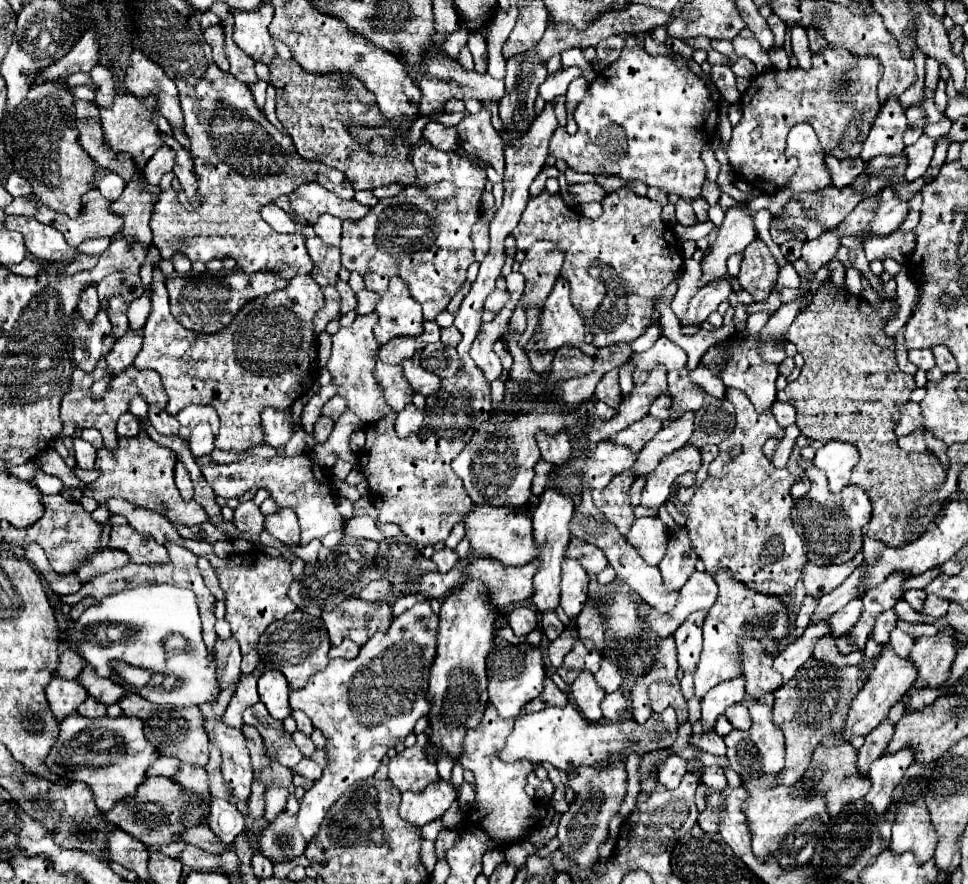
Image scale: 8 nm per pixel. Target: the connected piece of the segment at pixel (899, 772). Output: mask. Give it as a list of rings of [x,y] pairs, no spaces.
[[[903,748],[895,754],[883,754],[869,766],[867,776],[871,780],[871,790],[865,796],[865,804],[869,804],[877,812],[877,816],[883,816],[887,812],[891,792],[899,784],[911,762],[913,762],[911,748]]]

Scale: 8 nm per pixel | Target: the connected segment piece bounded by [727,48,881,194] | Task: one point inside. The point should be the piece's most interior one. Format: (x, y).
(824, 96)

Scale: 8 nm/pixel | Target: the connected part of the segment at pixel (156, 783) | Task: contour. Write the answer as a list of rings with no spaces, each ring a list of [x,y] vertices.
[[[159,776],[159,778],[147,778],[137,788],[135,796],[117,802],[115,808],[111,808],[105,816],[107,816],[107,822],[131,834],[139,842],[145,842],[147,846],[161,846],[161,844],[175,842],[177,840],[175,834],[181,832],[183,828],[207,822],[209,808],[199,806],[197,802],[189,804],[187,794],[183,792],[183,788],[179,788],[179,784],[175,784],[165,776]]]

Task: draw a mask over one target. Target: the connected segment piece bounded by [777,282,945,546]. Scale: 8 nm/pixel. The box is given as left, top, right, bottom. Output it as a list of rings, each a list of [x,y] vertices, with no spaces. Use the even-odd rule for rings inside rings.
[[[831,282],[823,284],[813,294],[813,300],[807,306],[807,310],[797,314],[797,318],[793,320],[793,324],[785,334],[785,338],[797,346],[799,354],[805,358],[805,364],[801,368],[799,378],[795,382],[789,382],[783,390],[777,392],[777,400],[795,406],[797,426],[801,428],[803,436],[815,438],[819,442],[841,440],[853,444],[859,450],[859,464],[853,468],[849,484],[863,488],[871,498],[872,518],[863,527],[863,535],[881,540],[887,546],[903,546],[907,542],[905,538],[907,528],[913,528],[913,532],[923,534],[927,526],[935,522],[943,506],[941,500],[935,500],[931,504],[929,520],[925,522],[923,518],[919,518],[915,524],[911,524],[913,522],[911,514],[919,508],[923,496],[935,494],[941,488],[941,484],[945,482],[945,472],[935,456],[905,452],[897,446],[897,436],[893,430],[895,430],[895,422],[899,420],[899,404],[909,400],[909,392],[915,388],[915,380],[913,376],[899,370],[895,358],[895,340],[883,332],[883,324],[893,314],[893,310],[895,310],[895,302],[891,300],[885,300],[877,312],[863,296],[855,296],[849,290],[837,290]]]

